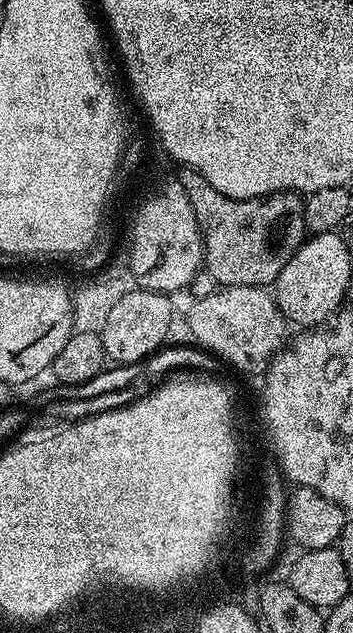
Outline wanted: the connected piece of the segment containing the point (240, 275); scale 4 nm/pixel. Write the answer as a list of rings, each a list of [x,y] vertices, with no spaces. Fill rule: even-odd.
[[[180,168],[179,182],[195,209],[205,244],[204,270],[221,287],[264,287],[276,283],[283,265],[307,238],[305,199],[295,191],[276,191],[258,199],[232,199],[215,189],[195,169]]]

